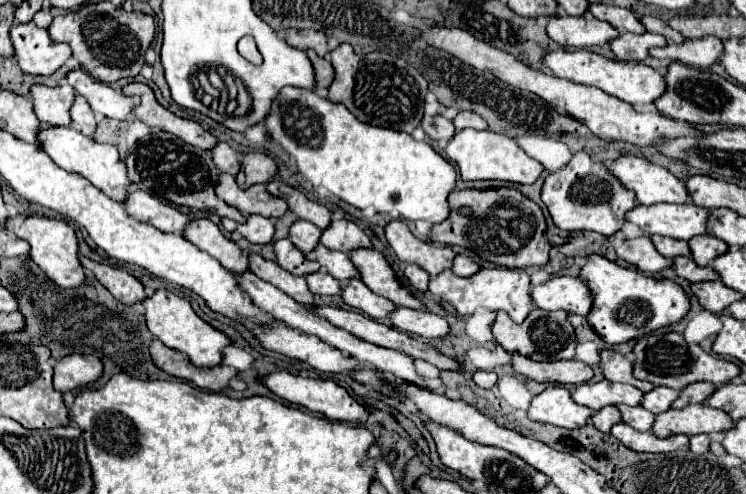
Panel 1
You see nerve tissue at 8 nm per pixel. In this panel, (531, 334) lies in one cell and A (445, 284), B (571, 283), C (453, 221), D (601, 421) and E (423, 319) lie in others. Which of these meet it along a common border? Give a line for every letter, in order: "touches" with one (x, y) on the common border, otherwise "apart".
A: touches (512, 318)
B: touches (552, 310)
C: apart
D: apart
E: apart

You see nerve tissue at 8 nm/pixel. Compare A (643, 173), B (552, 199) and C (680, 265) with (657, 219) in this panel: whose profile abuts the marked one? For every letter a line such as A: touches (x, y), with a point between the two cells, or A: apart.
A: touches (664, 202)
B: touches (630, 210)
C: apart

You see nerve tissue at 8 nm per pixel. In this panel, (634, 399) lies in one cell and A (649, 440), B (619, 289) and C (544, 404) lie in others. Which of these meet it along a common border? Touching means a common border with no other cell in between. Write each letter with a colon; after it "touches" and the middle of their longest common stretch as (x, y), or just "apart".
A: apart
B: apart
C: touches (581, 404)

